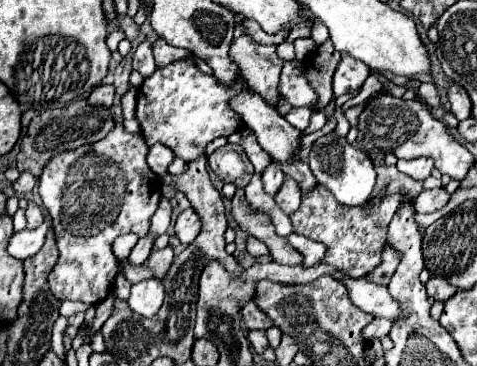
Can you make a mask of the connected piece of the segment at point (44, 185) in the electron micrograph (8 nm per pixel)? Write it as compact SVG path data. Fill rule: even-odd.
M116 124L106 138L90 144L90 146L80 146L74 150L66 150L56 154L54 158L48 160L40 174L40 198L46 210L52 216L54 222L54 234L56 234L56 244L60 250L58 264L48 276L50 290L56 298L60 300L82 300L86 304L96 304L106 298L108 294L108 284L116 276L118 266L116 266L116 256L112 252L112 242L128 232L136 232L138 236L146 236L150 228L150 218L154 216L158 202L162 198L160 194L160 178L158 178L158 196L150 196L156 184L156 174L148 168L146 162L148 146L142 138L142 134L130 134L124 130L122 124Z

